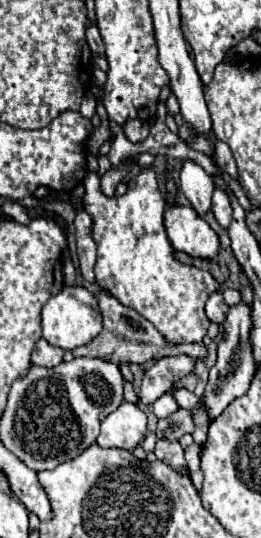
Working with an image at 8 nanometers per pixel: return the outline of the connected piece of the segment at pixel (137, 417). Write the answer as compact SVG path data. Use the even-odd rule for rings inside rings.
M124 401L114 413L102 421L102 431L96 439L100 447L118 447L132 451L146 433L146 415L136 403Z

